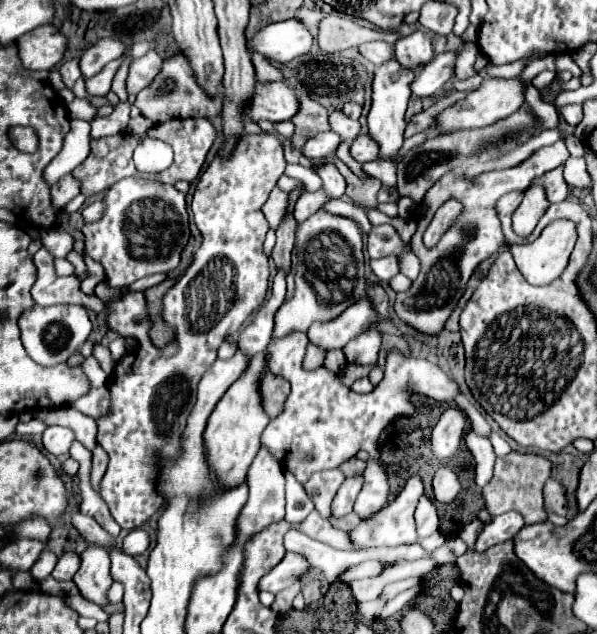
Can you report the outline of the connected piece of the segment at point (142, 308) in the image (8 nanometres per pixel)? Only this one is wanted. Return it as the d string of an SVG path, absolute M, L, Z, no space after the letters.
M257 133L239 139L229 157L215 157L201 175L191 209L203 243L191 267L163 297L163 317L177 333L171 345L157 349L151 343L151 319L143 291L129 291L119 301L105 305L109 329L139 341L139 349L117 363L113 379L107 383L113 397L111 413L97 421L97 443L109 455L101 497L121 529L141 527L161 509L163 501L155 493L159 457L177 455L179 435L195 405L199 379L215 363L219 345L241 329L265 295L271 293L277 269L263 251L269 223L261 205L277 185L285 165L281 141L275 135Z

